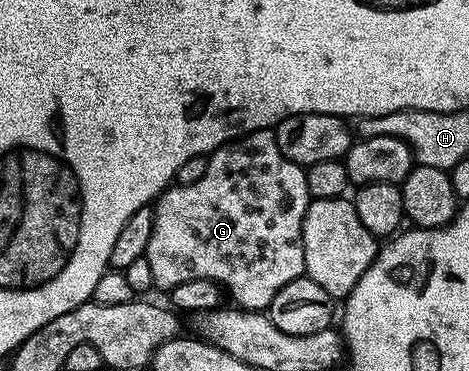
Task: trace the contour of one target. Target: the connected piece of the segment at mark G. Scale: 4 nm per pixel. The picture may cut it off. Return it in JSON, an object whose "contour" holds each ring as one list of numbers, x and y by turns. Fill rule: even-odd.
{"contour":[[272,129,256,130,250,134,246,134,234,141,227,142,218,150,208,155,209,163,207,164,207,172,200,180,195,180,195,184,187,184,186,186,178,186,176,184,169,187,160,198,156,199,153,206,153,214,155,216,155,228,151,232,151,240,145,249,145,258,151,264,151,273,154,276,154,287,159,291,171,292,179,284,187,284,187,280,195,280,196,278,210,278,213,282,220,284,234,298,236,305,242,310,256,310,258,312,268,311,271,300,275,300,275,296,283,288,287,288,287,284,291,284,291,280,302,277,305,274,305,257,303,256,303,220,305,213,311,201,309,197,309,189,307,188,307,176,305,175,306,167,300,166,297,162,293,162,287,156,283,156,283,152,277,143,277,135]]}

